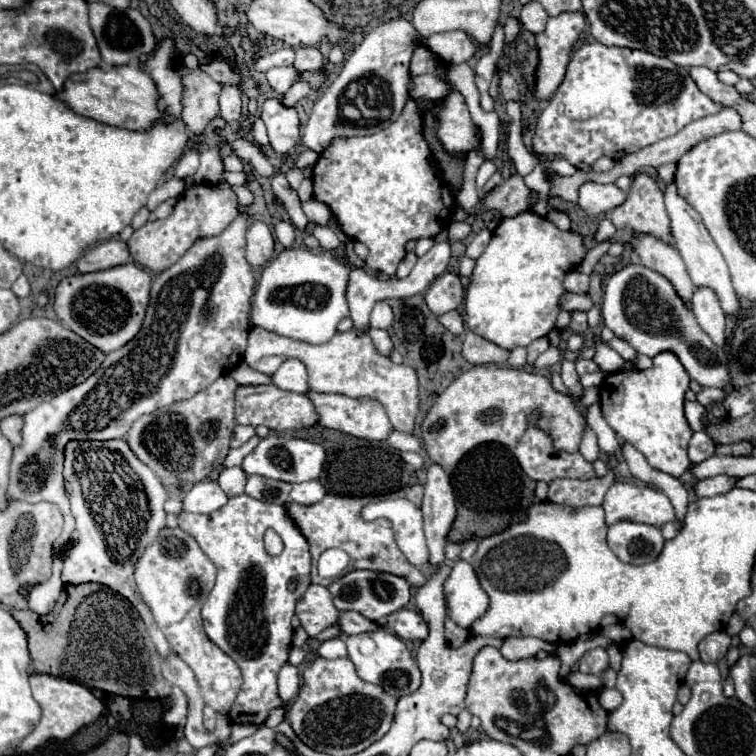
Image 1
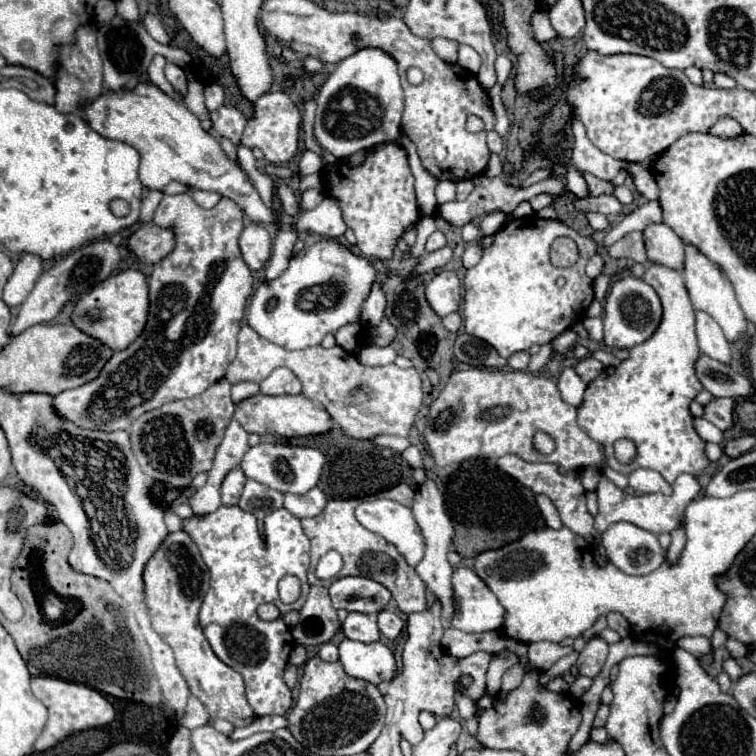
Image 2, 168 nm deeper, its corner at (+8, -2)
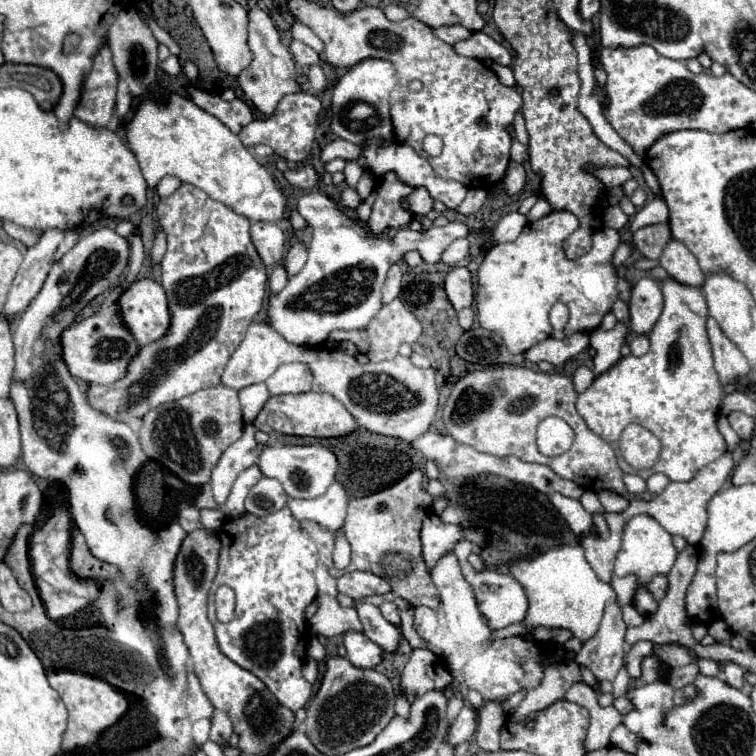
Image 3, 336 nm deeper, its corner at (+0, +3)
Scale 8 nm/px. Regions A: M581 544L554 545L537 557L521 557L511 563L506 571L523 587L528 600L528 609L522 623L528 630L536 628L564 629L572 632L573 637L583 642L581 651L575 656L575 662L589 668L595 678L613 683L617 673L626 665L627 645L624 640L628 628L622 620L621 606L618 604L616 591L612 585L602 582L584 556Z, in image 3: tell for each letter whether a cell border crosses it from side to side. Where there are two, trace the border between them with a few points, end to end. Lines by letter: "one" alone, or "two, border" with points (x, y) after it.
A: two, border (616, 600), (613, 600), (604, 609), (595, 633), (583, 643)

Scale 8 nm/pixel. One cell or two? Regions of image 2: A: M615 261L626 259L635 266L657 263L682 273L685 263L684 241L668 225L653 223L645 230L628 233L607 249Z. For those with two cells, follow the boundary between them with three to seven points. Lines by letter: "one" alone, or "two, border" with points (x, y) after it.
A: two, border (642, 232), (645, 247), (648, 261)

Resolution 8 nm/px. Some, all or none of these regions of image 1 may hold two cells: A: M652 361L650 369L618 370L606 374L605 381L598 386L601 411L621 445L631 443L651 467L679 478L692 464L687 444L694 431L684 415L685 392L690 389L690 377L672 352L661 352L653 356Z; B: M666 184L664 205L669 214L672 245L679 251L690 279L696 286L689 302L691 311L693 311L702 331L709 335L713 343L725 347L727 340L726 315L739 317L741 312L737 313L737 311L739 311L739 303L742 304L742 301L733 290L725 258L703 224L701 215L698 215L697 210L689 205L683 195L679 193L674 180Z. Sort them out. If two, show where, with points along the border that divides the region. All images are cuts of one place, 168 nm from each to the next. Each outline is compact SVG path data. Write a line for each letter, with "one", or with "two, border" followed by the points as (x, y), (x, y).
A: one
B: two, border (696, 287), (707, 286), (717, 296), (721, 309), (727, 314)

